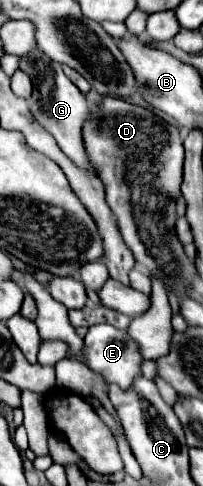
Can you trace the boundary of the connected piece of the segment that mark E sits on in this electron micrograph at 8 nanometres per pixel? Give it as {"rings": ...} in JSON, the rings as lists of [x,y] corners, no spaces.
{"rings":[[[95,324],[85,336],[85,362],[93,372],[97,370],[97,374],[101,374],[107,384],[117,384],[119,388],[129,390],[131,382],[135,382],[135,378],[141,374],[143,356],[137,348],[137,342],[131,340],[127,332],[115,330],[115,326]]]}

